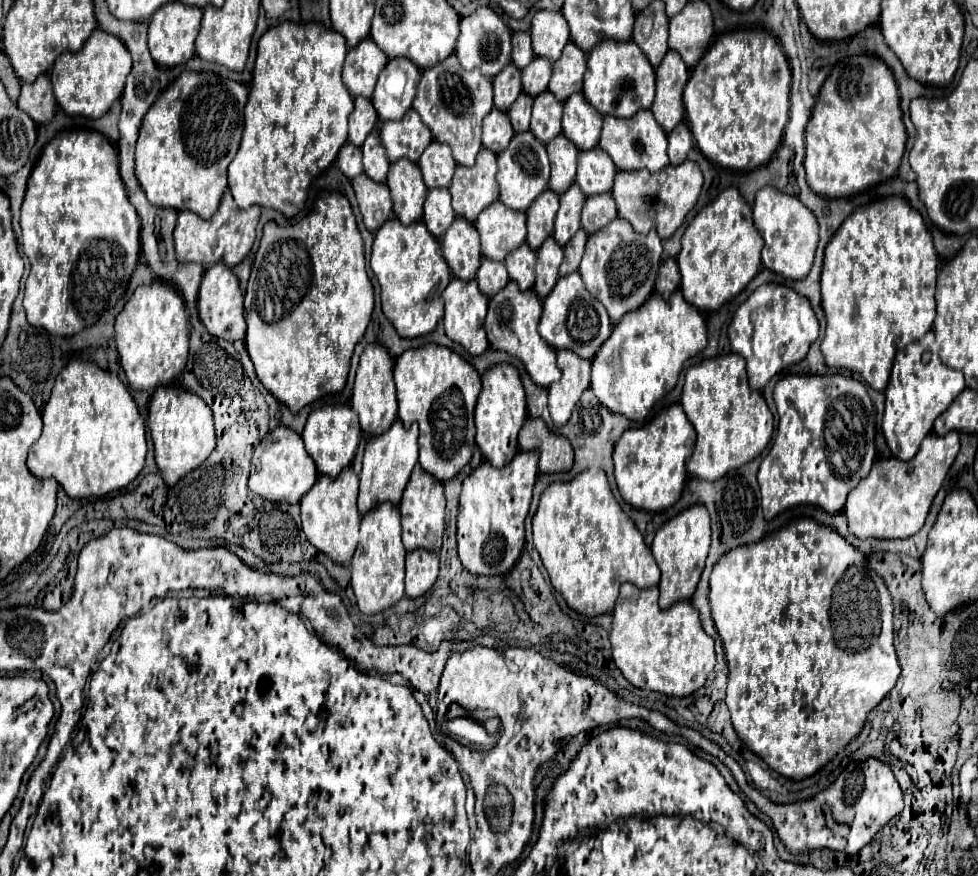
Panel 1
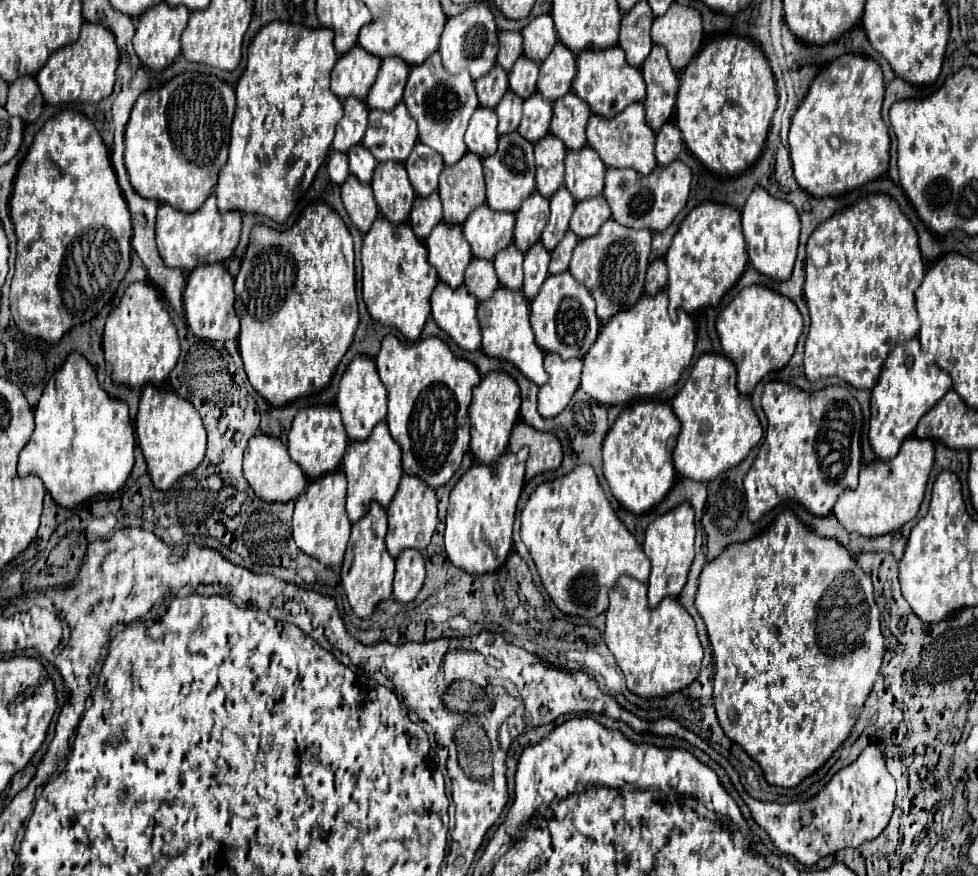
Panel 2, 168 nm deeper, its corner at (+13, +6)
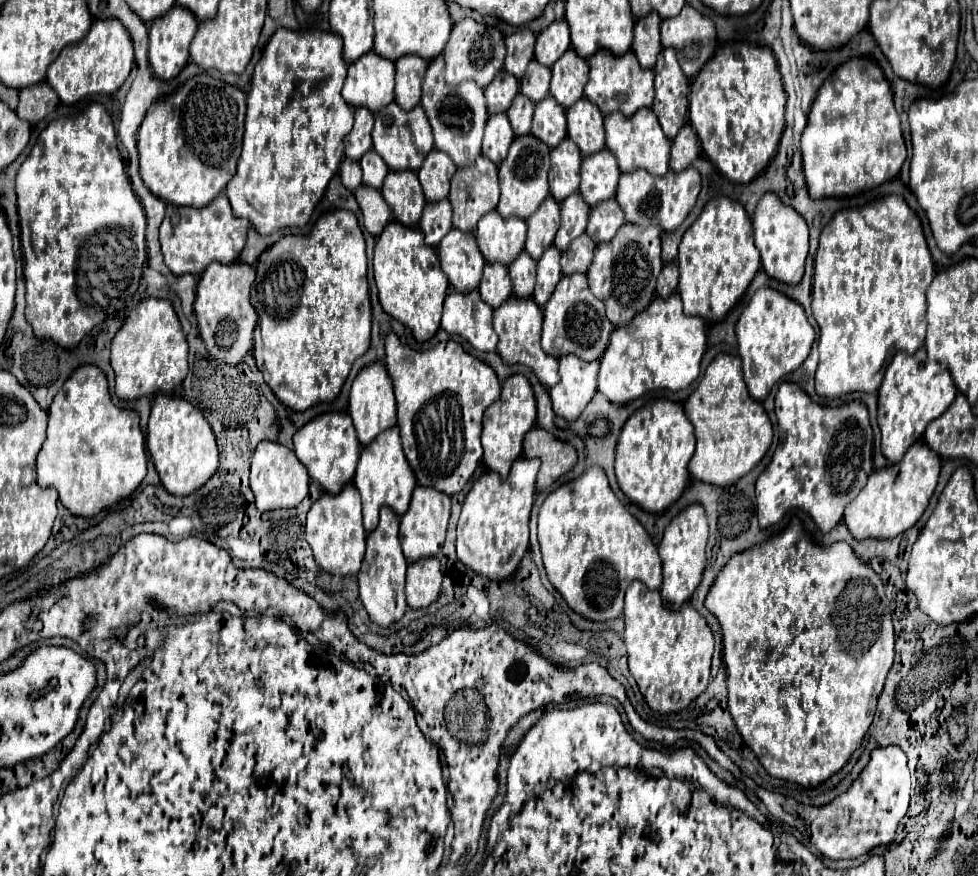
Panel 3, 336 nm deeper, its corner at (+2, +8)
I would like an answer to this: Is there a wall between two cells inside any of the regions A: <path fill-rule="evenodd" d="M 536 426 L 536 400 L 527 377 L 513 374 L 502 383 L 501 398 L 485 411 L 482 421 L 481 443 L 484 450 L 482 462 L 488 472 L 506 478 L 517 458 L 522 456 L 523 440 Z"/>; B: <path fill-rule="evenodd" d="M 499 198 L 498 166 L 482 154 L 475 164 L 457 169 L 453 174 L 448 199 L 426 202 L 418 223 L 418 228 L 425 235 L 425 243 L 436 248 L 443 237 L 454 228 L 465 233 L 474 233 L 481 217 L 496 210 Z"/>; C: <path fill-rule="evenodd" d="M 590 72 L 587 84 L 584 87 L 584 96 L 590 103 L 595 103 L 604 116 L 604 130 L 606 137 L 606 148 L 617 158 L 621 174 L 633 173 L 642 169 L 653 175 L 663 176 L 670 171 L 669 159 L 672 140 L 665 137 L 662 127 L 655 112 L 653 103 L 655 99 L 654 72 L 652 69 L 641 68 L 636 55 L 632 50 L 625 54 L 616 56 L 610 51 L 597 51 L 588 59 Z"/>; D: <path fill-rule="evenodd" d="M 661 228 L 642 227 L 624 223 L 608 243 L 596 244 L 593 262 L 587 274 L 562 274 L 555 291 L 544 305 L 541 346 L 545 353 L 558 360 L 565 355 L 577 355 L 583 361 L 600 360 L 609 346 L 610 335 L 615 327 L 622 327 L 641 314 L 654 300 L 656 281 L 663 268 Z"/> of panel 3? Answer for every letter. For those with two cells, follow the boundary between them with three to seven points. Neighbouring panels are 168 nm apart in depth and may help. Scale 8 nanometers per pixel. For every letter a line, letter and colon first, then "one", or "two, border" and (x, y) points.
A: one
B: two, border (447, 200), (450, 202), (451, 221), (454, 227)
C: two, border (651, 108), (643, 107), (631, 116), (624, 116), (617, 111), (604, 116)
D: two, border (586, 274), (588, 288), (604, 304), (606, 317), (615, 326)

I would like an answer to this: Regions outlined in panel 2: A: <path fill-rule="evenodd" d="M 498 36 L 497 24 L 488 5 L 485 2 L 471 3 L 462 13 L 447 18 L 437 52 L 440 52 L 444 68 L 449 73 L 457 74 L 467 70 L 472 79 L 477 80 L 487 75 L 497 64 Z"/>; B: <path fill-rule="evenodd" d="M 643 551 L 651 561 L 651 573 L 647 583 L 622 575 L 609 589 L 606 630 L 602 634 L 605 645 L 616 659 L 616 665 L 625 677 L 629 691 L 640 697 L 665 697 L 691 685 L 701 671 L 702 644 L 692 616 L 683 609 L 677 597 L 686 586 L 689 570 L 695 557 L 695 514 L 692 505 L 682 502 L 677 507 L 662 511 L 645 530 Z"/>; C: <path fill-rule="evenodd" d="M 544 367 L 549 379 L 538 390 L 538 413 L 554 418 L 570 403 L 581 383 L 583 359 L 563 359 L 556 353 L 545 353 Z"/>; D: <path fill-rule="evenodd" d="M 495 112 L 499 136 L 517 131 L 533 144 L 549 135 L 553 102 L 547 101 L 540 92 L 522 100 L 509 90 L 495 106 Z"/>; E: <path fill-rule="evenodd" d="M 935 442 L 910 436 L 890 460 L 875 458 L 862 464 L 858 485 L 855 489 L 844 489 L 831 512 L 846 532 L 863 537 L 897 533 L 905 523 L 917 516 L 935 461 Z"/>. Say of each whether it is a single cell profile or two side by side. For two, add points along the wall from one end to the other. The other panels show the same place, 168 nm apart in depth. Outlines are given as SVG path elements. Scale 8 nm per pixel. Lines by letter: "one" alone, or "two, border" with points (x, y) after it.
A: one
B: two, border (647, 583), (646, 602), (650, 608), (653, 608), (666, 596), (676, 598)
C: one
D: two, border (523, 100), (521, 115), (517, 130)
E: one

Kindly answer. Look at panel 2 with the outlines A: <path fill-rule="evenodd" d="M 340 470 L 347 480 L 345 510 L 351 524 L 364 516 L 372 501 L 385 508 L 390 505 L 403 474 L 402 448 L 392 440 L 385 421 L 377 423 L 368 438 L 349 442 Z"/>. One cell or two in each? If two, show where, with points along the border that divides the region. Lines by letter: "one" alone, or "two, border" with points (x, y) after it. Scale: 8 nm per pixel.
A: one

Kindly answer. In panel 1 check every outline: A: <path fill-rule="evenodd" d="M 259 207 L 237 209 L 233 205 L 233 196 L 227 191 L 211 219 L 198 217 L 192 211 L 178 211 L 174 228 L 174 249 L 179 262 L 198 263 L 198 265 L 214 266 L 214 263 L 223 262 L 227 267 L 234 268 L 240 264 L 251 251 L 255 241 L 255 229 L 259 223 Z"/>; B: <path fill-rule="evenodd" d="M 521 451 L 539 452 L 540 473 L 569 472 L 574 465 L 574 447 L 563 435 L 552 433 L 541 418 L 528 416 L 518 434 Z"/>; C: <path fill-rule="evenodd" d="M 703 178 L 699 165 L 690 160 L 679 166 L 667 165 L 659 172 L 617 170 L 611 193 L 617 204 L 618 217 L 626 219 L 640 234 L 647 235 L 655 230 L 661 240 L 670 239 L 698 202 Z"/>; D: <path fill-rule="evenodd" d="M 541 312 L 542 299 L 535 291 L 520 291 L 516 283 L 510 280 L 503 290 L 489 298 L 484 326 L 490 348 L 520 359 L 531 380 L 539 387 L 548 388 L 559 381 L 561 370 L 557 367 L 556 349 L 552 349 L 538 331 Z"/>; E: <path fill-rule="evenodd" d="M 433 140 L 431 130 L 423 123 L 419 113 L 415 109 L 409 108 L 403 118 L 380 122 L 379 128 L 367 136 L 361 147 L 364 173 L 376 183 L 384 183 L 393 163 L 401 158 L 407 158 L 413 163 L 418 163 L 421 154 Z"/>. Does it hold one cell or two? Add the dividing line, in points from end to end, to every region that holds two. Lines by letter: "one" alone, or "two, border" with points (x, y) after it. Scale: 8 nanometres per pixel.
A: one
B: one
C: one
D: one
E: two, border (378, 128), (378, 139), (386, 156), (392, 163)

